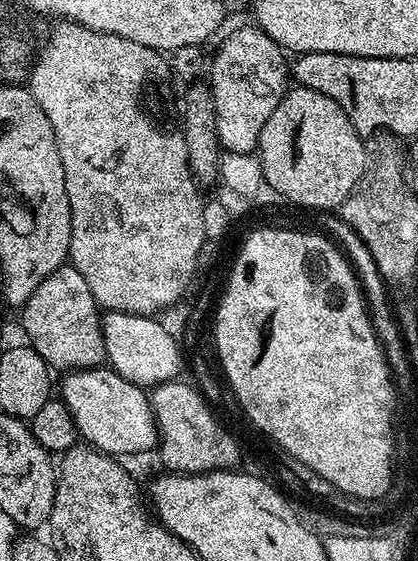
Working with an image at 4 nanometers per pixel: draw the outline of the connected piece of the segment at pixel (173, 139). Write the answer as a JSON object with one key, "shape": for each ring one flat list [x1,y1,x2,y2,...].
{"shape":[[67,19,61,20,52,29,52,34,48,37,48,42,44,45,44,50,40,53,40,60,37,61,36,67,32,71,32,83,30,83,30,90,35,97,36,102,42,107,42,111,46,113,46,119,50,119,50,127,54,127,54,139,58,143,58,155,62,155,62,171,64,172,64,178,66,179,66,195,68,196,68,202,70,203,70,219,72,220,72,234,70,235,70,251,68,256,70,263,77,271,82,275,82,279,86,279,86,287,90,287,90,291,94,295,97,305,101,310,110,313,129,313,130,315,136,315,138,317,151,317,153,312,159,308,159,306,167,301,176,297,177,293,180,293,181,286,185,285,188,278,193,272,193,258,196,257,197,246,200,245,201,236,201,221,200,221,200,205,196,198,196,191,192,187,192,182,188,180,188,173,184,166,184,145,181,145,180,138,176,136,169,136,168,133,160,132,160,129,154,128,154,119,152,118,149,110,145,105,144,97,144,84,155,75,160,69,160,57,161,54,157,50,150,47,142,47,142,43,134,43,134,39,122,39,122,35,110,35,109,33,103,33,102,31,94,31,90,27,85,25,79,25,77,21,70,21]]}

